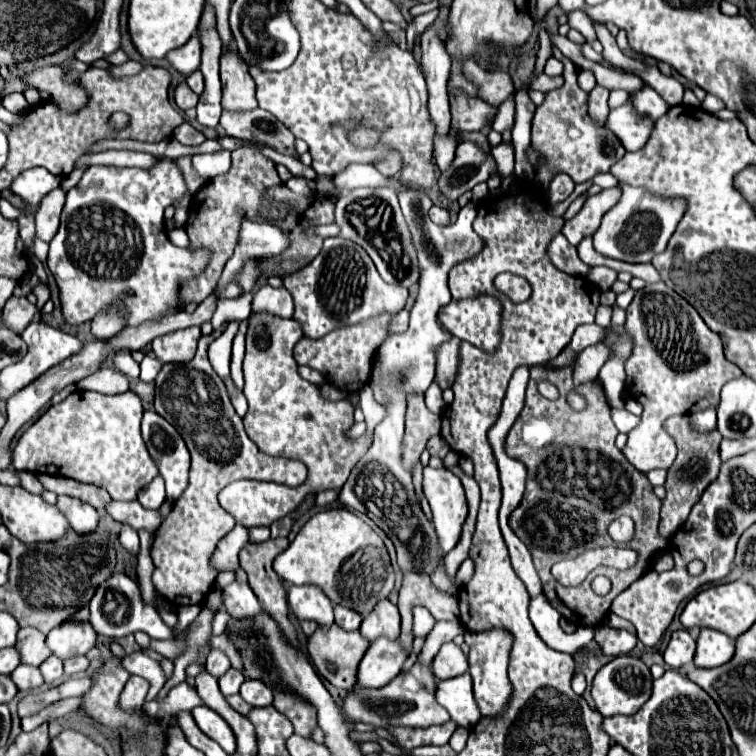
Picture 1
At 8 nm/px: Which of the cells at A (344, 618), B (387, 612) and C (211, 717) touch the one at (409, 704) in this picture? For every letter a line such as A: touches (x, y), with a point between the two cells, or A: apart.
A: apart
B: apart
C: apart

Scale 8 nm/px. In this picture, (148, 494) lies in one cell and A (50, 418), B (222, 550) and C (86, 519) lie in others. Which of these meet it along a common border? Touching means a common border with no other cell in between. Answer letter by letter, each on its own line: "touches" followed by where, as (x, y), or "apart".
A: touches (144, 486)
B: apart
C: apart

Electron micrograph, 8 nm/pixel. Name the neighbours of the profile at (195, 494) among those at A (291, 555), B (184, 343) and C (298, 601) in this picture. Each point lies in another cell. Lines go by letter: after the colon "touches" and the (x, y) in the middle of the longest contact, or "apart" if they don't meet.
A: apart
B: touches (189, 359)
C: apart

